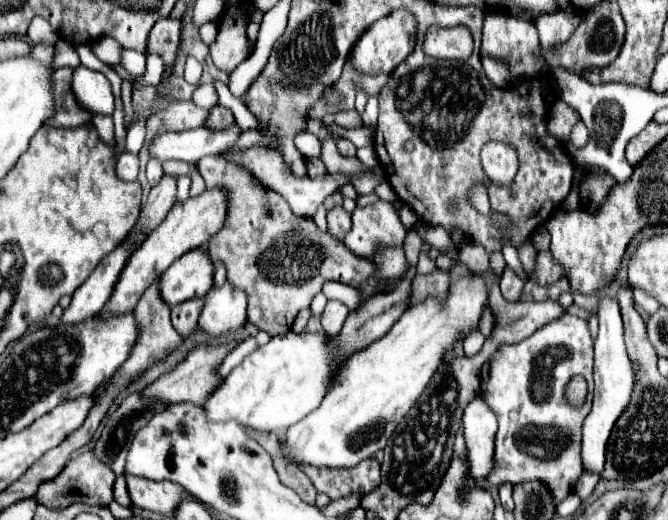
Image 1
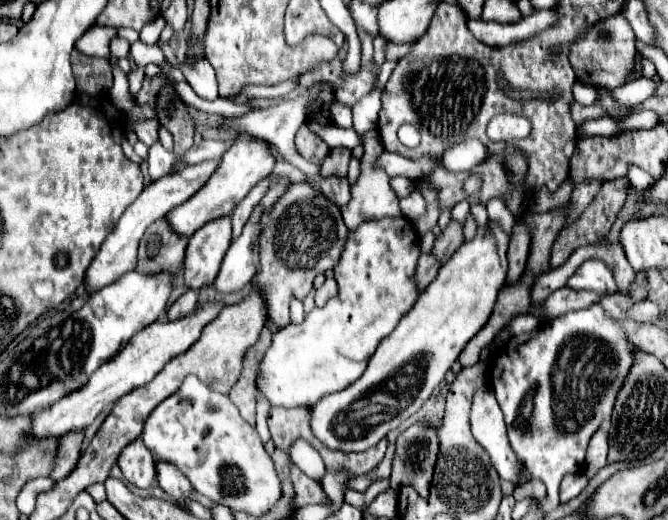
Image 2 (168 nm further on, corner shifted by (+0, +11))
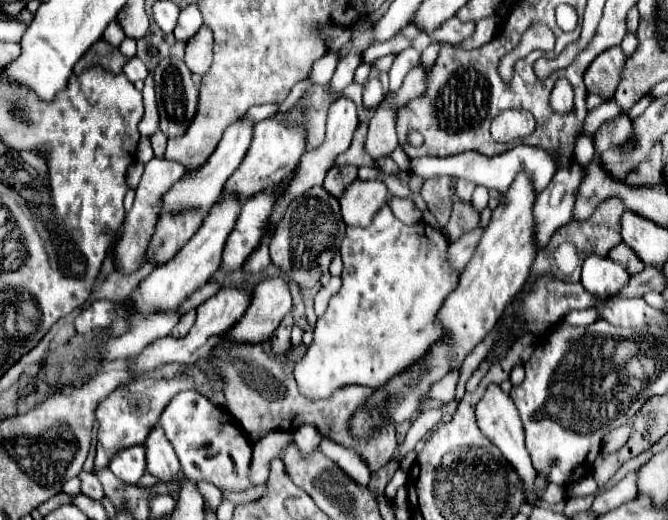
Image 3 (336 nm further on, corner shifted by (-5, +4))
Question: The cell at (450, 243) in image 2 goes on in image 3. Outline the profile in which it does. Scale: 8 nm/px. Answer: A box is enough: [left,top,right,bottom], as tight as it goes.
[443,183,479,241]

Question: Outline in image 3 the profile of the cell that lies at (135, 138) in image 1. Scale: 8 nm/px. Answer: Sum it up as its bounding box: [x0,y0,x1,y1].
[127,161,143,189]

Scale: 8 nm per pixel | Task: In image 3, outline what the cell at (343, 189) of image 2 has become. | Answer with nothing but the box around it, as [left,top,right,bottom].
[323,165,357,197]

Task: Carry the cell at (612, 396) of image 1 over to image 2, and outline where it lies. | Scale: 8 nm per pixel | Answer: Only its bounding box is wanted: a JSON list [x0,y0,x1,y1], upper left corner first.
[568,260,616,294]

